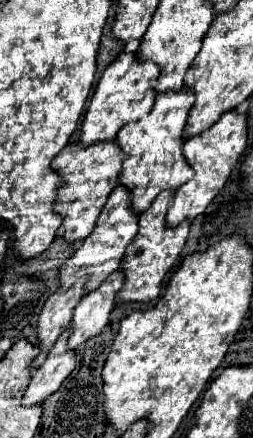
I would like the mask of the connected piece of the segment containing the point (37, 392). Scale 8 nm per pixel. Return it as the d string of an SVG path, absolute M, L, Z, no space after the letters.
M67 329L57 339L57 343L49 351L45 363L37 371L33 371L31 383L21 401L25 407L45 403L45 399L51 397L61 387L61 383L69 377L69 373L75 369L75 353L67 349L69 331L71 329Z

